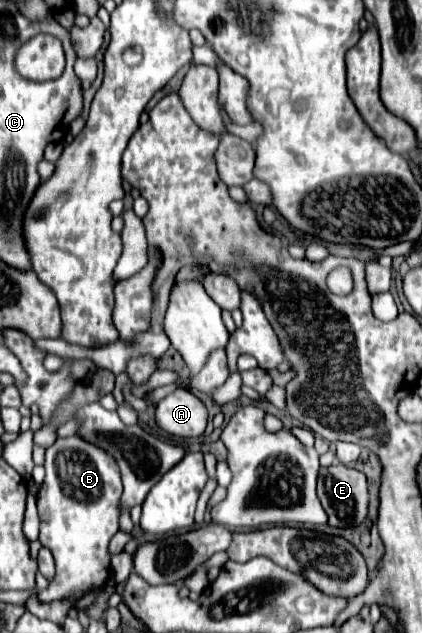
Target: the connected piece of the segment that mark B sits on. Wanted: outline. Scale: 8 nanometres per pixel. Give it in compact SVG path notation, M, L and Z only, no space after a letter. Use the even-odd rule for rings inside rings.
M81 436L57 438L53 446L45 450L45 480L41 484L37 496L37 510L41 518L41 534L39 540L45 548L53 552L57 574L49 582L49 588L39 594L41 600L63 600L77 592L89 592L103 588L111 576L111 556L109 556L109 542L119 530L119 500L123 494L123 484L119 476L117 462L99 446L83 440Z

